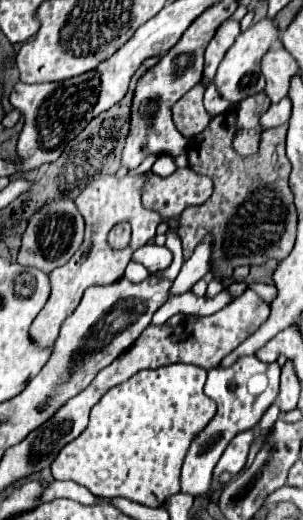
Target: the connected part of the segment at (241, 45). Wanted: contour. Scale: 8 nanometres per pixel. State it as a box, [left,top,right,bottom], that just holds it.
[213,20,277,104]

